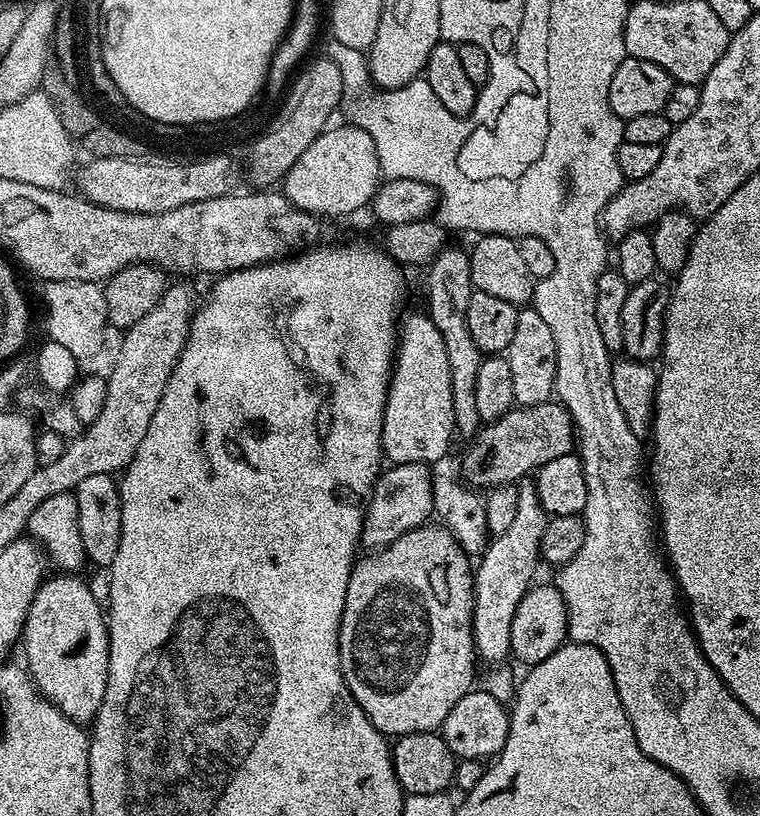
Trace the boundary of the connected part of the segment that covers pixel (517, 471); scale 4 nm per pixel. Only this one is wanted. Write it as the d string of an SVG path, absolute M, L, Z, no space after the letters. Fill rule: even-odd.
M549 402L525 408L514 406L506 414L502 414L502 418L492 424L484 424L471 437L469 444L472 445L465 450L464 461L460 464L464 471L463 479L473 489L487 490L497 488L499 484L516 484L527 477L524 476L527 472L535 473L546 462L573 455L578 437L572 416L563 404Z

